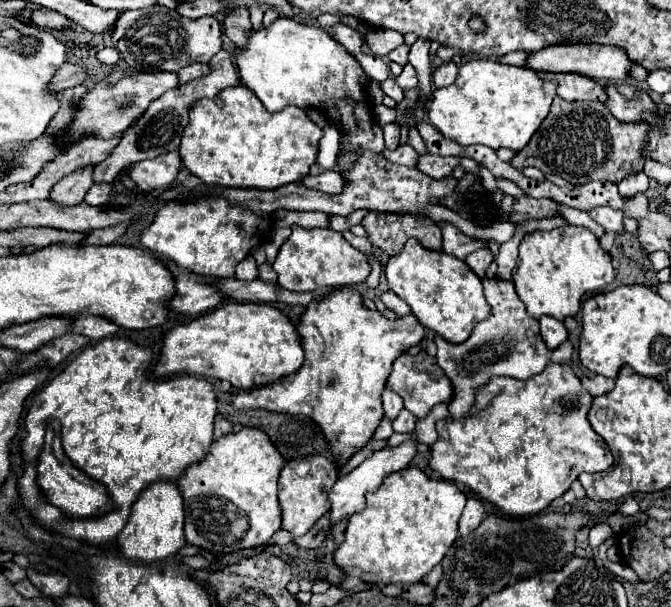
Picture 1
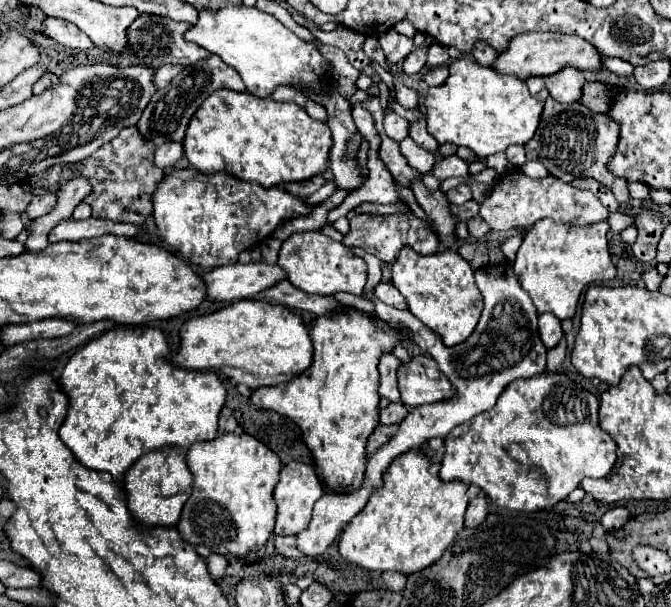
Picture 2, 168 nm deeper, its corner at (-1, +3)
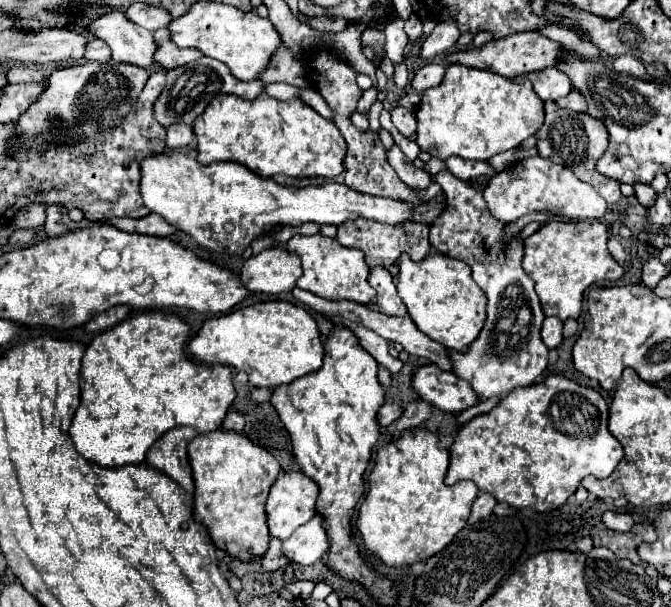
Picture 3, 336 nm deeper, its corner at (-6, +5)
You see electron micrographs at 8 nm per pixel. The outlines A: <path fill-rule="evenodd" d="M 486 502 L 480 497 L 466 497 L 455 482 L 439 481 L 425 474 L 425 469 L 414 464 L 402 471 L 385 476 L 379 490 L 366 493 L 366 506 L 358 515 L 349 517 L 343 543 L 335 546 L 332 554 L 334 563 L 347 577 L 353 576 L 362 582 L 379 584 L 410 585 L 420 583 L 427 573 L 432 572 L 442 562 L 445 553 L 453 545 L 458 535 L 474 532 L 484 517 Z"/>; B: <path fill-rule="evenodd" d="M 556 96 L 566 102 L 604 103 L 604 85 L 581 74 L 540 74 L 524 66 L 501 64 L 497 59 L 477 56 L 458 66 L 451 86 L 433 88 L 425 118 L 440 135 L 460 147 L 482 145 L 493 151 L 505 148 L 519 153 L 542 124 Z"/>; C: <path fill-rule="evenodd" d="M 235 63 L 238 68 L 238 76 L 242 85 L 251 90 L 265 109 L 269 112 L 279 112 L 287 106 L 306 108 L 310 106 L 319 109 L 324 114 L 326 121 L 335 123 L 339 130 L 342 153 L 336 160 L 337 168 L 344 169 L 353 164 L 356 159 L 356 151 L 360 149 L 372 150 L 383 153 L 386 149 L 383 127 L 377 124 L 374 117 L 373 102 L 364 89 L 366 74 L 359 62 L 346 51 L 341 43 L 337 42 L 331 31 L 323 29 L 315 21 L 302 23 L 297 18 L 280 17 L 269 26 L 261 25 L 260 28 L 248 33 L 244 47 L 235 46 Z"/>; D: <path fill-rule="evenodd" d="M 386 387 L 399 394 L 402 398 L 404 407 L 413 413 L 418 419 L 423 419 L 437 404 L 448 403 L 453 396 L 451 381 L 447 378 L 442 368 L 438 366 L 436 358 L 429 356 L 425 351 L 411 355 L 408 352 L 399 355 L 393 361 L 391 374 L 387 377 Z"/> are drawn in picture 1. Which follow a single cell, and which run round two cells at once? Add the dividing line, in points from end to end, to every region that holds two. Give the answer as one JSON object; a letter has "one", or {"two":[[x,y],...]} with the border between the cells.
{"A":{"two":[[468,498],[459,518],[458,534]]},"B":{"two":[[541,75],[547,80],[555,82],[556,95]]},"C":"one","D":"one"}

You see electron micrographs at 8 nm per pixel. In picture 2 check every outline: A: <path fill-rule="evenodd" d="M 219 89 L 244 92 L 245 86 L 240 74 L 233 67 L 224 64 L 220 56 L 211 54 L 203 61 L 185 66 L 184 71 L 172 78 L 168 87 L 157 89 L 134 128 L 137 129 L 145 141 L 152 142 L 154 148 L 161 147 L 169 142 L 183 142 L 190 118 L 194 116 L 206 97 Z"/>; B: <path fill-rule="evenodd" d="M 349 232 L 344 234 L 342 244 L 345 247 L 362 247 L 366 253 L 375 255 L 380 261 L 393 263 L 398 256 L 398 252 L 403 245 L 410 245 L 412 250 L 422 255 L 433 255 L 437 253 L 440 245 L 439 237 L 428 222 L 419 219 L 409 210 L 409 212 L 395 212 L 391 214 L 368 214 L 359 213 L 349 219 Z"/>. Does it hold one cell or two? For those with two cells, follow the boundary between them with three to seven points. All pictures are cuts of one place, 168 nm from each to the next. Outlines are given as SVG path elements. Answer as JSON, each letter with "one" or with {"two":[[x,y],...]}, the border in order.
{"A":"one","B":"one"}

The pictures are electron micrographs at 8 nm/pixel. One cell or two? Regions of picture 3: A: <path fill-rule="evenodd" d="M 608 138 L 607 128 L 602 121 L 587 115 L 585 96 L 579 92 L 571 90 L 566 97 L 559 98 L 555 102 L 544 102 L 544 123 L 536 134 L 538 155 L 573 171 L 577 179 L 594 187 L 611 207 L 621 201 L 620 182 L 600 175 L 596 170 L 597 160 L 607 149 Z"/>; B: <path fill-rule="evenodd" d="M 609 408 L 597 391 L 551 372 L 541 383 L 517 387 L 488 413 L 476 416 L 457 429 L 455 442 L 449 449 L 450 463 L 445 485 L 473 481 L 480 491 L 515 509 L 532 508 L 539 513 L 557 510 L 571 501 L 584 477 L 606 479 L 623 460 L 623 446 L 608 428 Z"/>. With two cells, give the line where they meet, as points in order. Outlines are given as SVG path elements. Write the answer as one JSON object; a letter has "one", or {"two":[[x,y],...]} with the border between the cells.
{"A":{"two":[[553,102],[563,108],[585,112]]},"B":"one"}

